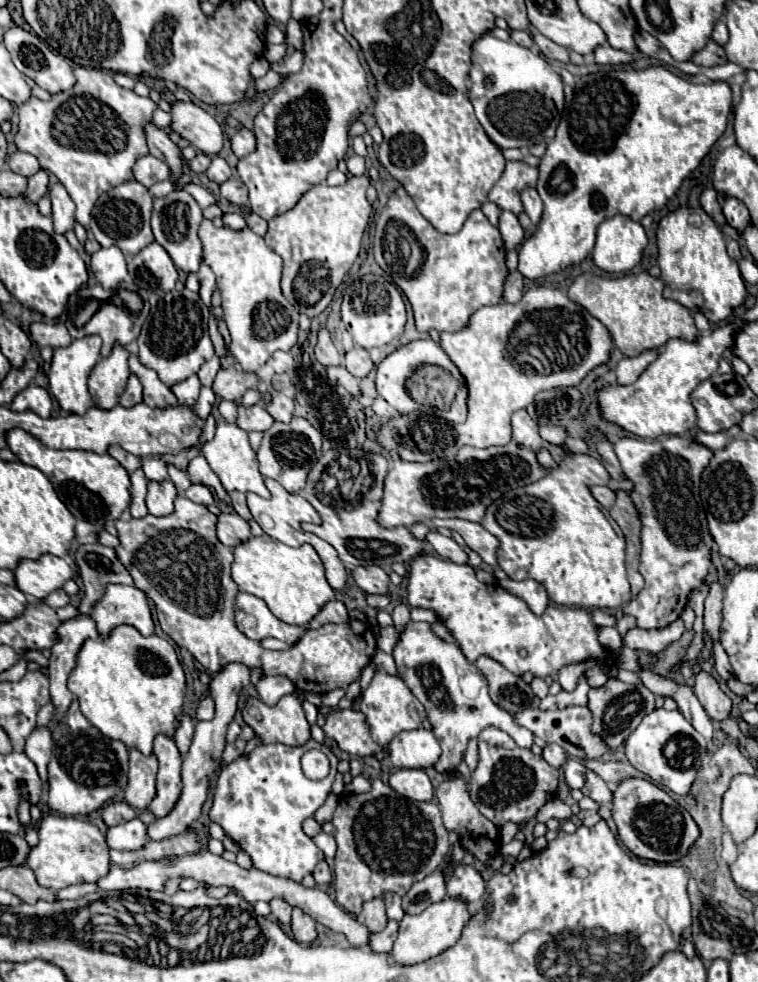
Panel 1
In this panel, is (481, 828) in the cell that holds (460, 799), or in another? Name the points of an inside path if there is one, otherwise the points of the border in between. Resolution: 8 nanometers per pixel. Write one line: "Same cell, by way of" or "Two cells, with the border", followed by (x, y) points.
Same cell, by way of (476, 815)

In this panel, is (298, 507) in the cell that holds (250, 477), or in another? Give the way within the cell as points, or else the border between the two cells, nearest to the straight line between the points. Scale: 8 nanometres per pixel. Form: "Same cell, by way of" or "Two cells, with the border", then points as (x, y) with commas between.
Two cells, with the border (246, 493), (253, 492), (254, 494), (261, 496), (262, 498), (268, 499), (271, 496), (271, 494), (268, 490), (268, 487), (265, 485), (265, 477)

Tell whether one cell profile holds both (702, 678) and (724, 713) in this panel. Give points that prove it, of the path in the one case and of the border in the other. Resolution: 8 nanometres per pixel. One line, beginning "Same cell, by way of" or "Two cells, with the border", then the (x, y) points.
Same cell, by way of (714, 697)

